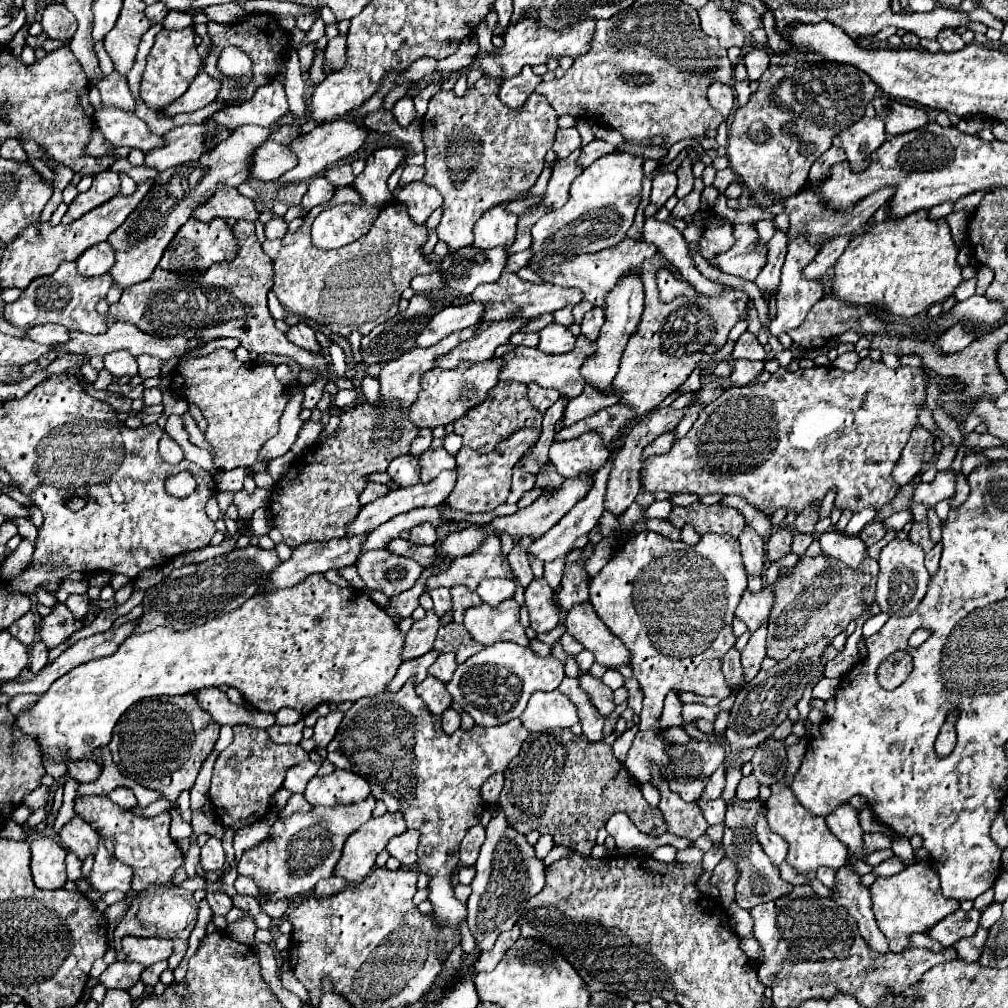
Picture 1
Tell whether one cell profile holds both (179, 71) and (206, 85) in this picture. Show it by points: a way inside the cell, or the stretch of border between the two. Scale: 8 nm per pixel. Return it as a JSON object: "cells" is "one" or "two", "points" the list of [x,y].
{"cells":"two","points":[[165,109],[186,93],[189,83],[192,83],[193,79],[196,79],[196,76],[199,74],[199,71],[202,70]]}

